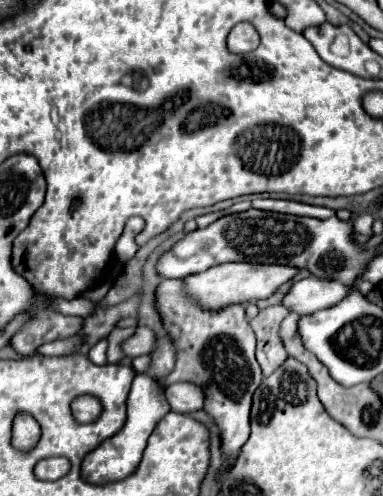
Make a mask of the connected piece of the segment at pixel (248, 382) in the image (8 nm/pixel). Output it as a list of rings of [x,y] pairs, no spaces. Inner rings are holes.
[[[162,280],[156,286],[154,294],[156,294],[156,312],[160,314],[162,326],[176,346],[176,366],[174,366],[172,374],[166,378],[166,384],[192,382],[204,390],[204,408],[202,410],[210,418],[214,418],[216,426],[220,428],[220,440],[222,440],[222,452],[224,452],[224,472],[228,472],[232,468],[232,464],[236,464],[236,456],[250,436],[250,400],[262,382],[262,370],[254,358],[256,338],[254,338],[252,328],[246,322],[244,306],[232,304],[232,306],[226,306],[216,312],[200,310],[184,294],[180,280]]]

